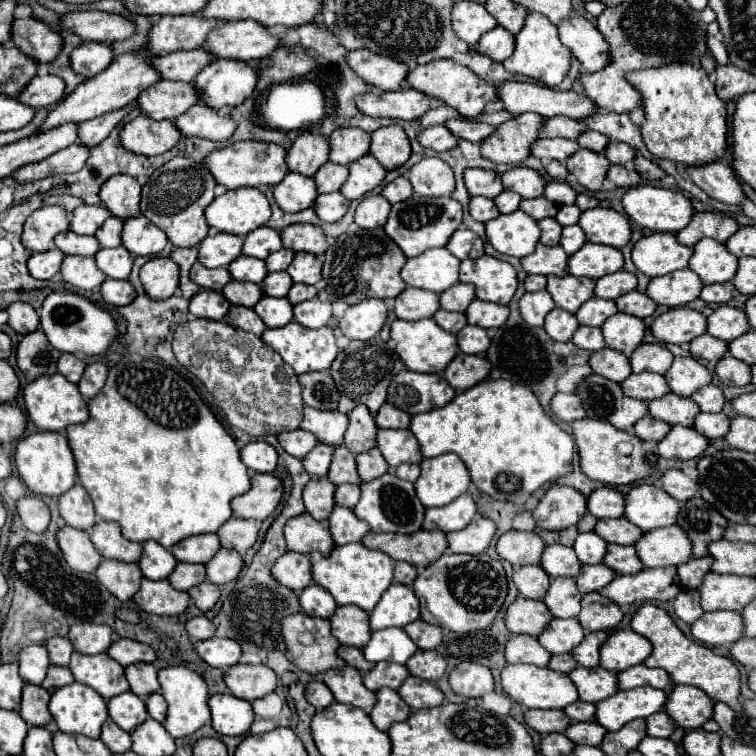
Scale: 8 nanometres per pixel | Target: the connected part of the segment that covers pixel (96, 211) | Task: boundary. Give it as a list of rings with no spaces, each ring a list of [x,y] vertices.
[[[82,205],[74,209],[70,229],[78,235],[94,235],[96,229],[110,217],[110,211],[102,205]]]

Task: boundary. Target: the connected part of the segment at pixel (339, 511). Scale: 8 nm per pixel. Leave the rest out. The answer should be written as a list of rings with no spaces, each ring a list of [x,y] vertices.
[[[334,507],[330,515],[330,533],[336,545],[360,541],[368,531],[370,531],[370,525],[366,521],[360,521],[352,509]]]

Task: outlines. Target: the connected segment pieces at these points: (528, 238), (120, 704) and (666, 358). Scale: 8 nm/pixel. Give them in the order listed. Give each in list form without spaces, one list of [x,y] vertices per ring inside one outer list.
[[[518,209],[488,221],[486,237],[498,253],[522,259],[530,255],[540,241],[540,227],[530,215]]]
[[[132,691],[112,697],[108,701],[108,713],[110,713],[110,719],[128,733],[132,733],[134,727],[138,727],[144,719],[148,719],[144,701],[138,695],[134,695]]]
[[[642,343],[630,357],[630,365],[634,373],[642,373],[642,371],[652,371],[652,373],[660,373],[664,375],[670,365],[672,365],[674,355],[658,343]]]

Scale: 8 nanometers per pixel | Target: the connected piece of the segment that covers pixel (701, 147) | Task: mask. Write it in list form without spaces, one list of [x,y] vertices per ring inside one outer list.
[[[672,63],[626,73],[626,79],[642,95],[644,123],[640,129],[654,157],[684,165],[702,165],[718,161],[726,153],[726,103],[716,95],[714,83],[702,67]]]

